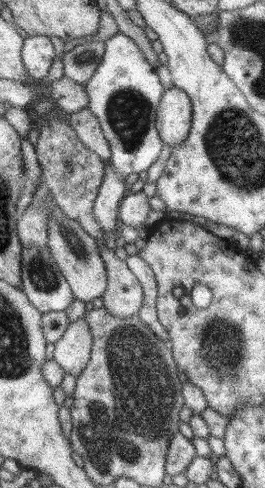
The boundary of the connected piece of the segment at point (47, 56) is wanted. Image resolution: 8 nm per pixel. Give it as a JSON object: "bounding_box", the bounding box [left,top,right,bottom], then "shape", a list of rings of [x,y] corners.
{"bounding_box":[21,35,55,82],"shape":[[[34,35],[25,38],[21,59],[33,80],[42,82],[43,79],[48,78],[55,57],[54,45],[48,36]]]}

